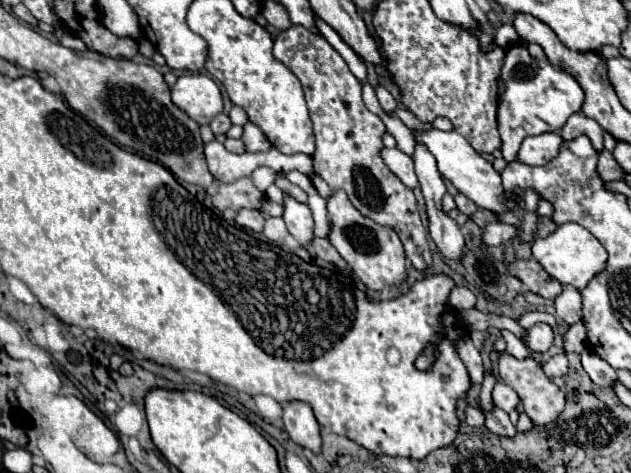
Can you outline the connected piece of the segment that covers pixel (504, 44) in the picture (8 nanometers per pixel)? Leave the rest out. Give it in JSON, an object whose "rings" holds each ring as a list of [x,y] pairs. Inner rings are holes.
{"rings":[[[504,24],[504,26],[500,26],[496,30],[496,44],[500,48],[504,48],[504,50],[508,50],[508,46],[516,44],[518,40],[520,40],[520,36],[518,36],[518,32],[516,32],[516,28],[512,24]]]}

